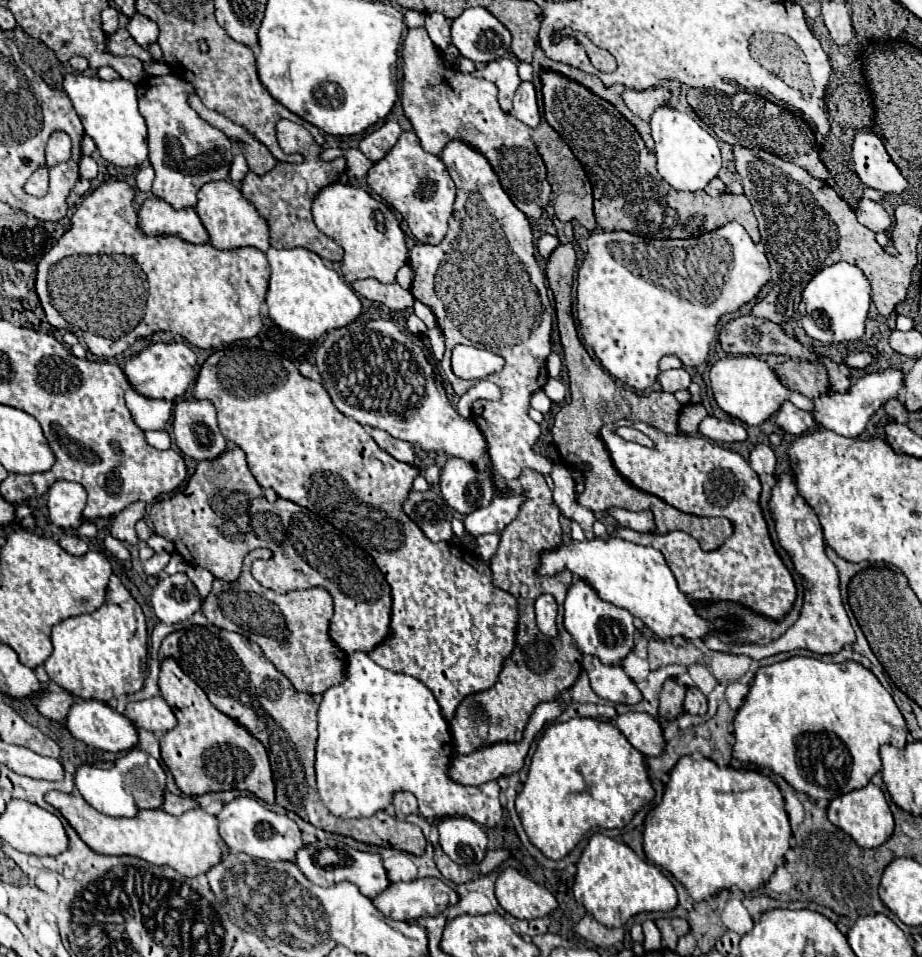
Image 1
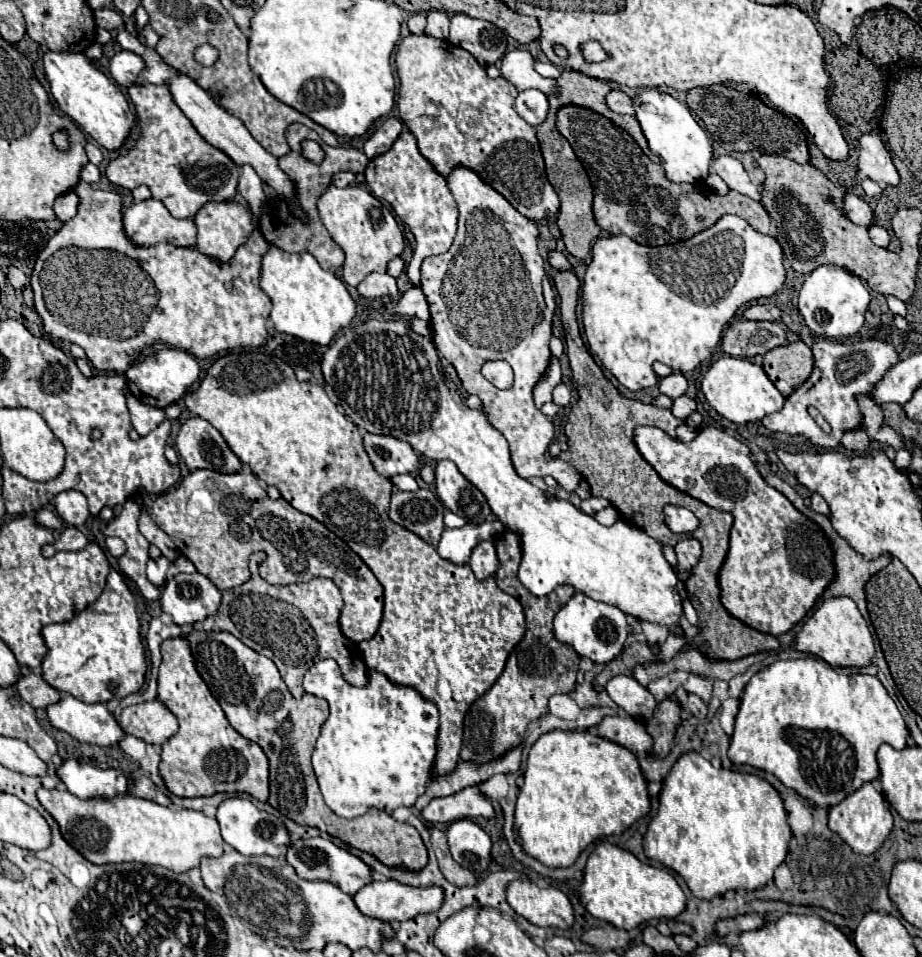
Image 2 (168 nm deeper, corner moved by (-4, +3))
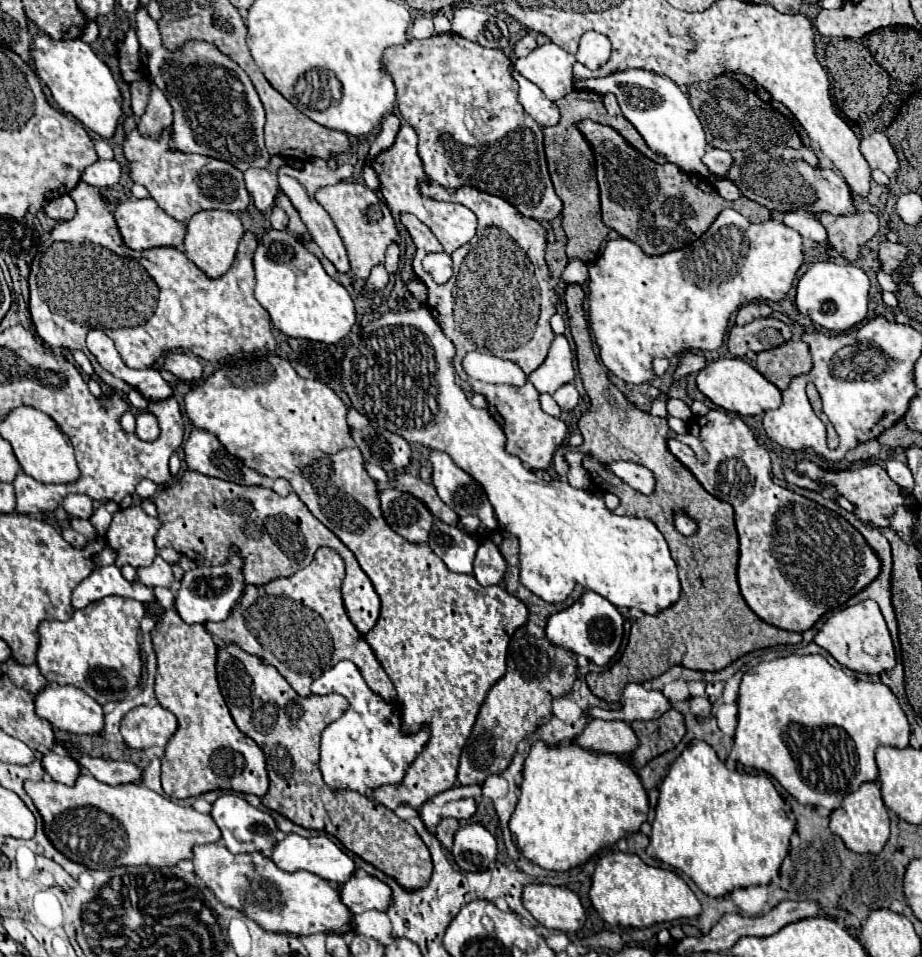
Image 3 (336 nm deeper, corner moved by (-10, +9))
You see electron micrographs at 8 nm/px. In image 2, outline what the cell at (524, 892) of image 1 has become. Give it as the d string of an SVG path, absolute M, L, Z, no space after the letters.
M511 881L507 887L507 903L517 915L537 927L569 929L575 921L571 901L557 887L539 889L531 881Z

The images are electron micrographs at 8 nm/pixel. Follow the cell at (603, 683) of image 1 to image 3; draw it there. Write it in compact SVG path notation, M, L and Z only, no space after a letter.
M627 683L619 709L589 709L587 715L595 719L623 719L623 721L649 721L661 717L671 709L671 703L661 691L645 689L641 683Z

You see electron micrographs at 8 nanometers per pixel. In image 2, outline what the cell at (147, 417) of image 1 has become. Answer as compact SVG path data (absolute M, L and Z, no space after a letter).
M133 395L127 397L127 407L131 413L131 423L133 429L145 437L149 431L153 431L157 425L161 425L165 421L165 411L163 409L155 409L149 405L143 405L139 399L135 399Z

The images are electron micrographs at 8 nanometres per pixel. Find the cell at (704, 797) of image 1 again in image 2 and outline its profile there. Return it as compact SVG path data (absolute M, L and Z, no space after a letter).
M689 751L677 759L665 777L657 815L651 819L643 849L649 859L677 871L697 899L713 899L731 889L755 891L773 879L773 871L785 861L789 851L791 829L779 793L761 777L713 767L697 751Z

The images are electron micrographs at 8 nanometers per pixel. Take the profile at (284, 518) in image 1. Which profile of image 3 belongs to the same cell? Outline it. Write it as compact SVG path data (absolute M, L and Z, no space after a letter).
M185 471L183 479L157 493L155 505L161 521L155 537L159 549L173 547L175 551L191 557L197 565L205 567L227 563L237 549L243 559L243 579L251 585L263 585L275 577L289 577L307 567L317 549L335 549L347 567L343 601L351 623L363 635L375 627L381 613L381 599L377 591L373 591L373 583L369 583L369 577L361 571L353 551L349 551L333 531L317 521L295 493L279 497L273 489L259 485L241 487L217 477L199 475L197 471Z

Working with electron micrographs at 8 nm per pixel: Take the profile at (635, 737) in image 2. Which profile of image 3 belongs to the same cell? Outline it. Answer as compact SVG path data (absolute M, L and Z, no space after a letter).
M593 719L575 741L585 749L615 755L631 753L637 747L637 735L633 735L633 727L625 721Z

